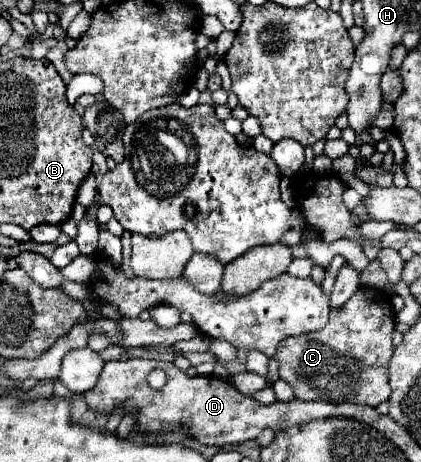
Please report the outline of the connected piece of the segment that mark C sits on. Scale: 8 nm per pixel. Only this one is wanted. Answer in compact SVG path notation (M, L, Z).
M364 286L342 308L330 310L330 320L324 328L290 336L278 344L280 380L292 386L298 400L352 402L376 408L390 398L388 362L394 354L392 334L394 310L388 294Z

